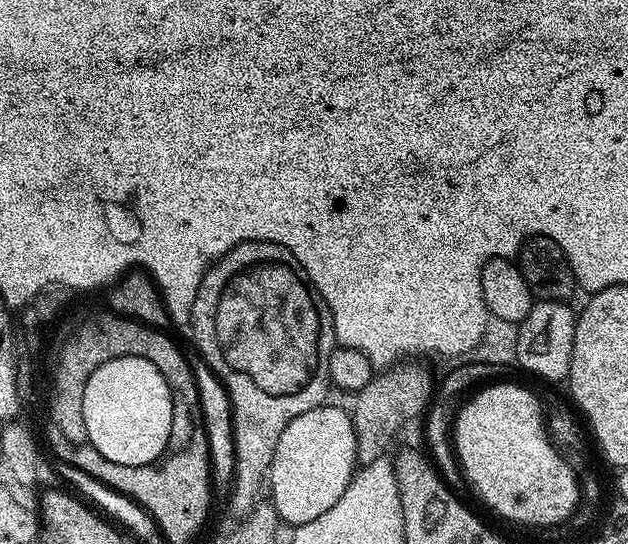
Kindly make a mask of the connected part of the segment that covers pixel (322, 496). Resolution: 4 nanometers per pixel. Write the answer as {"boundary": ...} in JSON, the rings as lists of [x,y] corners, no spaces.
{"boundary":[[[315,406],[310,412],[302,412],[290,424],[278,440],[270,471],[270,501],[281,523],[289,522],[295,528],[314,522],[334,504],[338,496],[346,492],[356,473],[356,433],[352,427],[352,415],[340,406]]]}

